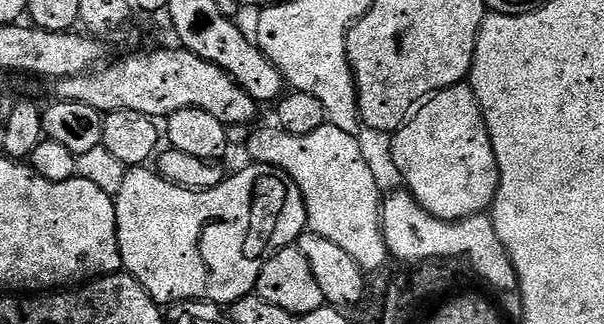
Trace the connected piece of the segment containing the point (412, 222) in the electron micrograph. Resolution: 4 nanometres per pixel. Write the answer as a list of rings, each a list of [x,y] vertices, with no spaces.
[[[405,189],[387,194],[382,201],[382,232],[387,252],[398,261],[417,265],[428,259],[451,261],[467,259],[482,279],[487,279],[498,291],[514,291],[518,286],[518,274],[504,249],[489,214],[469,215],[466,219],[437,219],[426,211],[414,196]]]

